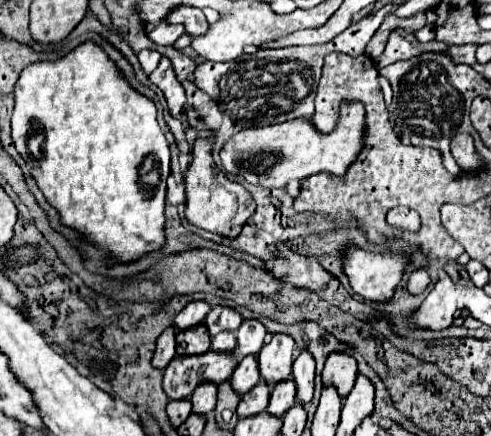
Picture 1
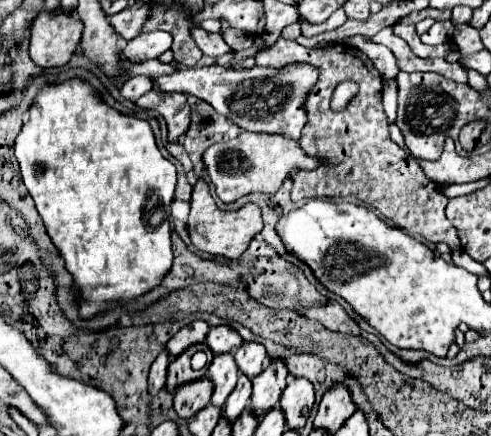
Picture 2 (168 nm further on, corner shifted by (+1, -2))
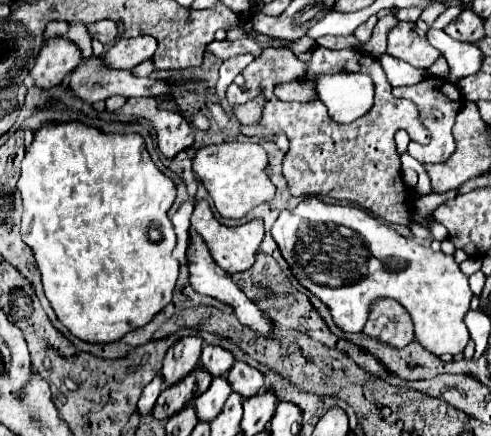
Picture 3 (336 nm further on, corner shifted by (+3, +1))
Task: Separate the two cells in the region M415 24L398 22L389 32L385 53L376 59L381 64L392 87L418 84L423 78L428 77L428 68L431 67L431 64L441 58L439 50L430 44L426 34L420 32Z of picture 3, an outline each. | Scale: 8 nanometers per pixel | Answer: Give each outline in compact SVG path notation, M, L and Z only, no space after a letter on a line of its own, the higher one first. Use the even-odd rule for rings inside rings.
M398 22L389 32L386 52L415 68L428 69L441 58L441 55L439 50L430 44L426 34L420 32L415 24Z
M385 51L376 60L381 64L387 80L392 87L402 87L418 84L423 78L428 77L428 69L415 68L404 60L399 60Z

